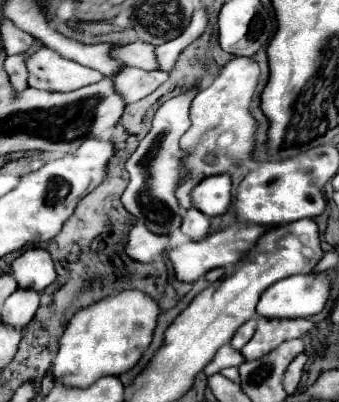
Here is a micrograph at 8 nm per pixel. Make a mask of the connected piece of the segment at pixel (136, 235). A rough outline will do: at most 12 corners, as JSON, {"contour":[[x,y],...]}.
{"contour":[[137,222],[127,254],[151,262],[169,248],[169,236],[153,234]]}

